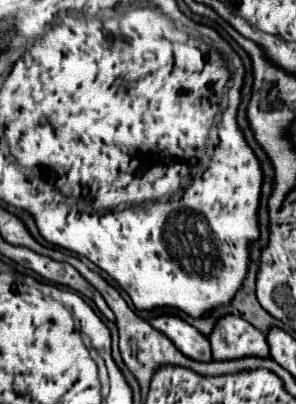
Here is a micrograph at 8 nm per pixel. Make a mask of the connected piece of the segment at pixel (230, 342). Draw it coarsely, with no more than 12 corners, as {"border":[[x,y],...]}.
{"border":[[236,315],[220,319],[216,361],[270,357],[266,335]]}

